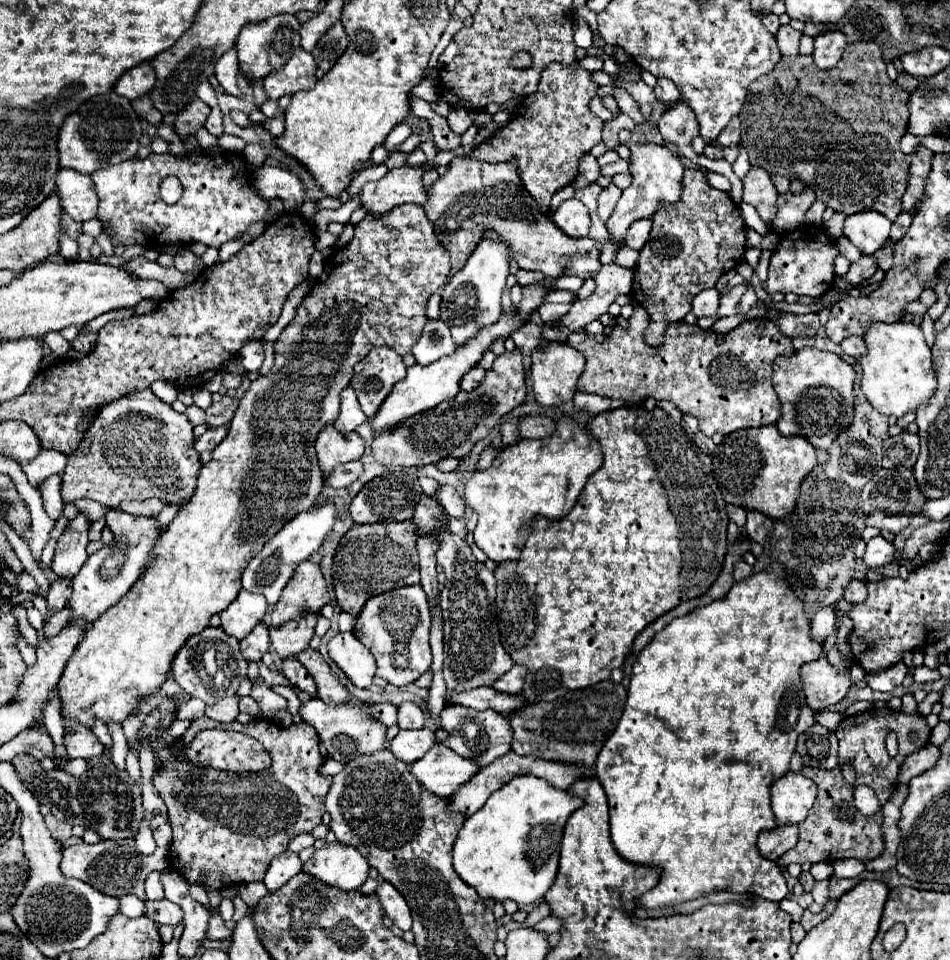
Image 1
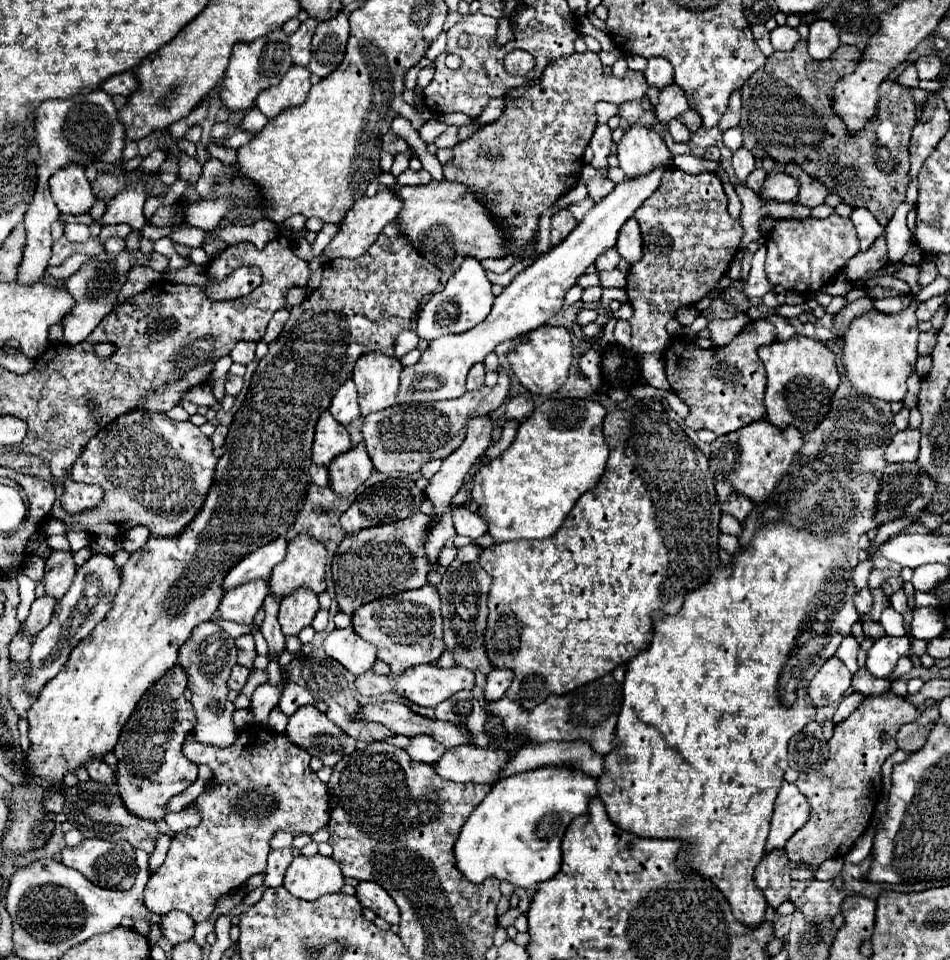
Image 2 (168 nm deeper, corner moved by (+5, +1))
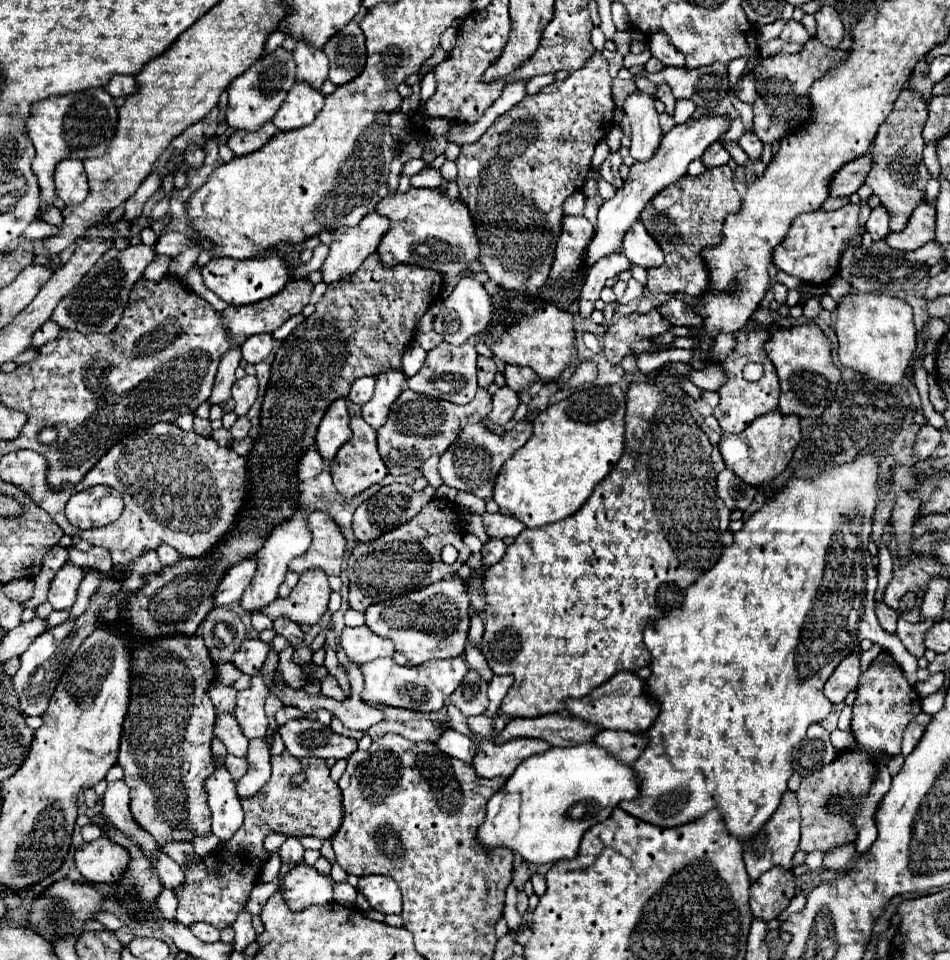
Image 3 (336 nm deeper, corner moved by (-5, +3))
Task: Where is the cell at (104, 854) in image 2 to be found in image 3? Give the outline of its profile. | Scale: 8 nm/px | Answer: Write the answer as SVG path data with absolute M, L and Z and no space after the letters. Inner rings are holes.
M102 836L94 842L78 846L74 854L74 864L88 882L116 884L128 870L130 852L124 846Z

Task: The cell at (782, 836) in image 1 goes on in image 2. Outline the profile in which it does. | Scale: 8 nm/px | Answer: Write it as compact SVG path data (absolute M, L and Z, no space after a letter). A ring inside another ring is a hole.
M768 852L758 864L754 880L762 890L768 906L778 908L782 902L786 902L792 880L786 852Z

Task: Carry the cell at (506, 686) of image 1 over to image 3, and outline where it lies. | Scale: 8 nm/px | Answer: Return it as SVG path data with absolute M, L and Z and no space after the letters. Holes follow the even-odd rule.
M512 674L494 676L494 678L492 678L492 682L490 682L490 686L488 686L488 698L490 698L490 706L488 706L488 710L486 710L488 716L494 716L494 714L498 712L498 708L500 708L504 696L506 696L506 692L508 692L508 688L512 686L512 680L514 680Z

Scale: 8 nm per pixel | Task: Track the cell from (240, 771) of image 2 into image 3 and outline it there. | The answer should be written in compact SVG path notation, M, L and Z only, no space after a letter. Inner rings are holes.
M278 754L272 756L272 776L268 780L268 784L254 794L254 798L240 798L242 808L244 808L244 824L240 826L240 830L222 844L222 856L216 856L216 864L212 870L206 868L206 862L200 858L198 862L190 862L186 866L182 866L184 872L184 884L174 888L174 894L178 898L178 908L176 908L176 920L184 926L192 924L192 922L208 922L218 930L224 930L228 926L234 924L238 912L242 910L242 906L246 904L258 874L262 872L262 866L268 862L270 852L264 850L264 838L270 832L284 832L288 836L316 836L316 838L330 838L336 834L336 830L342 824L342 796L338 790L338 784L330 778L330 768L326 766L324 760L318 758L294 758L292 754ZM296 774L306 774L302 784L294 784L292 778Z

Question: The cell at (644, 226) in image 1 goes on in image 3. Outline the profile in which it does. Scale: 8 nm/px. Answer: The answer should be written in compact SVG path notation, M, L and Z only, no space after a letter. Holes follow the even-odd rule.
M634 222L634 226L624 236L622 252L626 258L642 268L656 268L664 262L664 254L660 246L654 242L654 238L646 232L642 222Z

